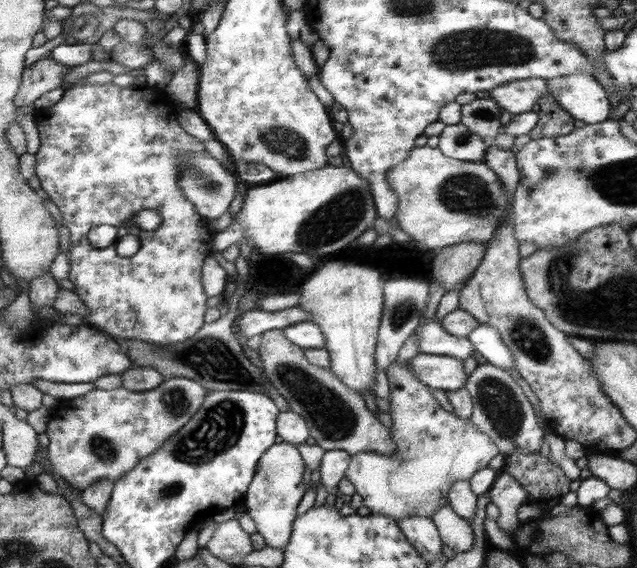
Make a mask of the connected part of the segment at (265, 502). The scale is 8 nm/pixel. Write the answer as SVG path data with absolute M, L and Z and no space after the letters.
M284 442L273 444L259 461L245 500L245 512L253 518L266 547L284 549L291 540L292 527L297 517L296 507L307 491L302 477L304 469L305 463L299 449Z

